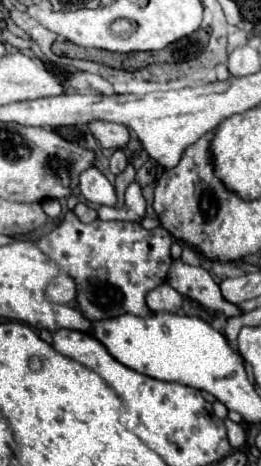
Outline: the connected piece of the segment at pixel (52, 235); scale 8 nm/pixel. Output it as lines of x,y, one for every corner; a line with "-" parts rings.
67,212
57,228
39,240
39,248
67,272
77,286
77,308
87,320
97,322
123,314
149,316
145,304
149,290
165,282
171,266
171,234
165,228
145,230
137,222
81,222
73,212

